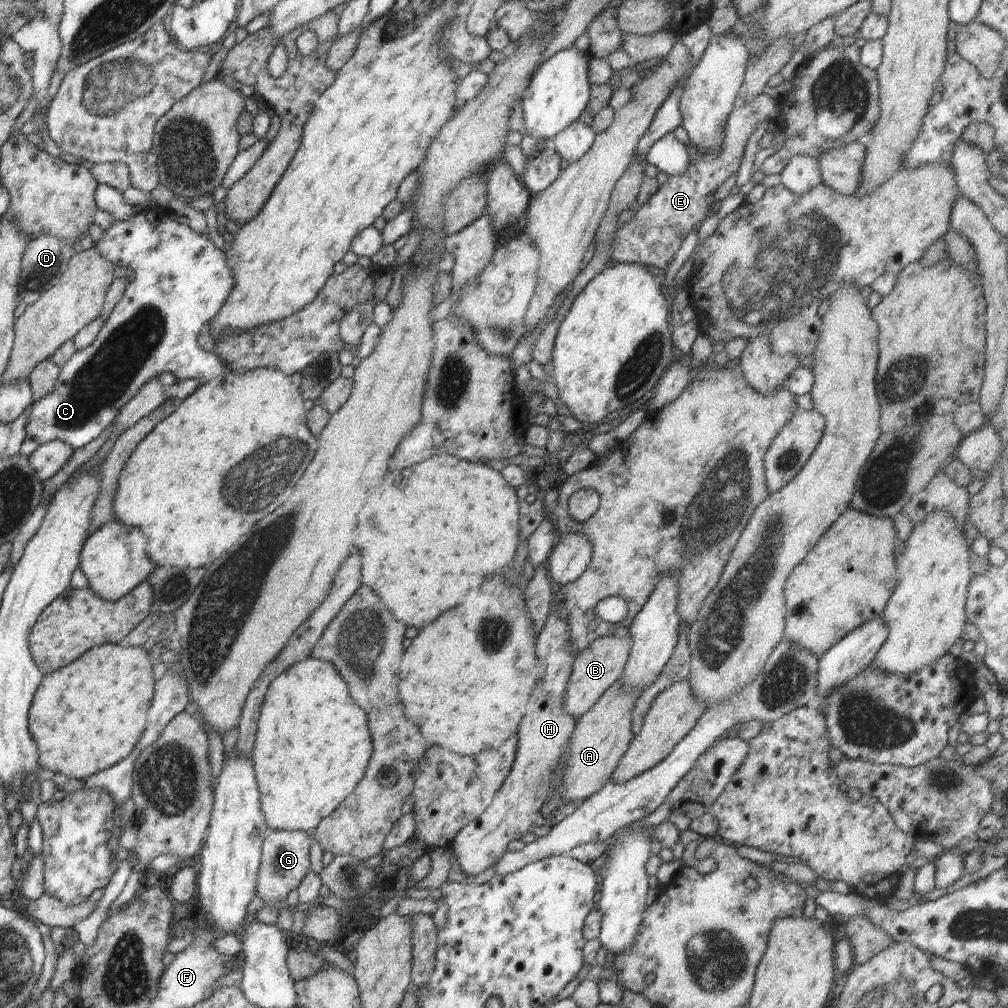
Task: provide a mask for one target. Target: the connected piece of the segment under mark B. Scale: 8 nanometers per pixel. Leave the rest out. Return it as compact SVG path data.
M604 635L594 640L591 646L582 650L575 659L572 666L572 673L564 692L564 700L562 700L562 708L570 714L570 716L579 720L588 713L596 702L612 687L614 682L617 682L623 674L624 666L630 655L630 635L616 636Z

